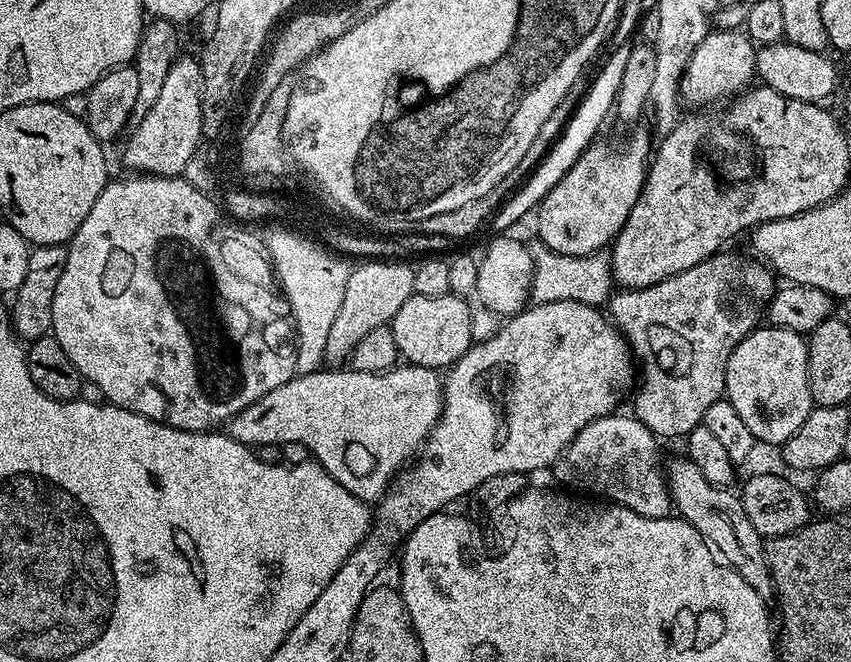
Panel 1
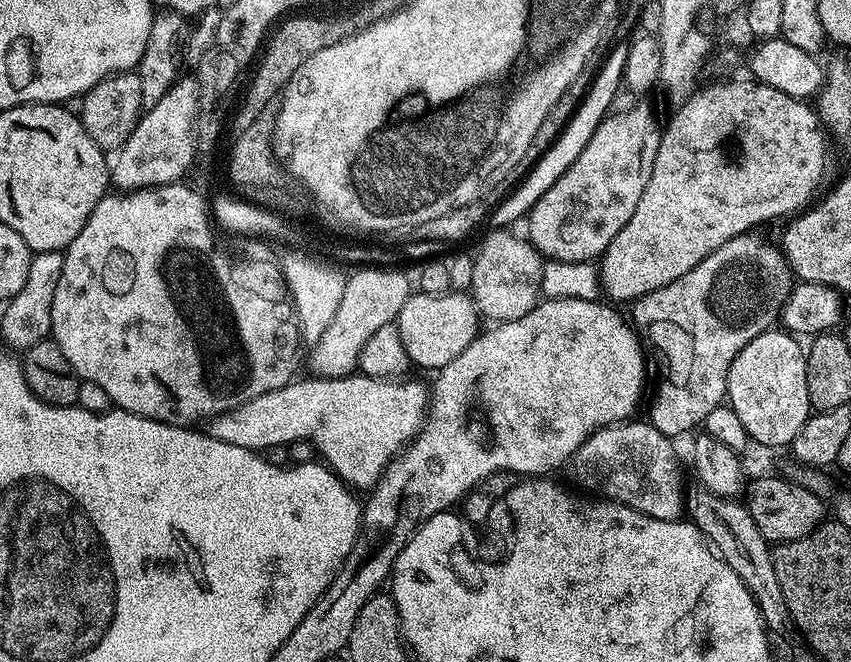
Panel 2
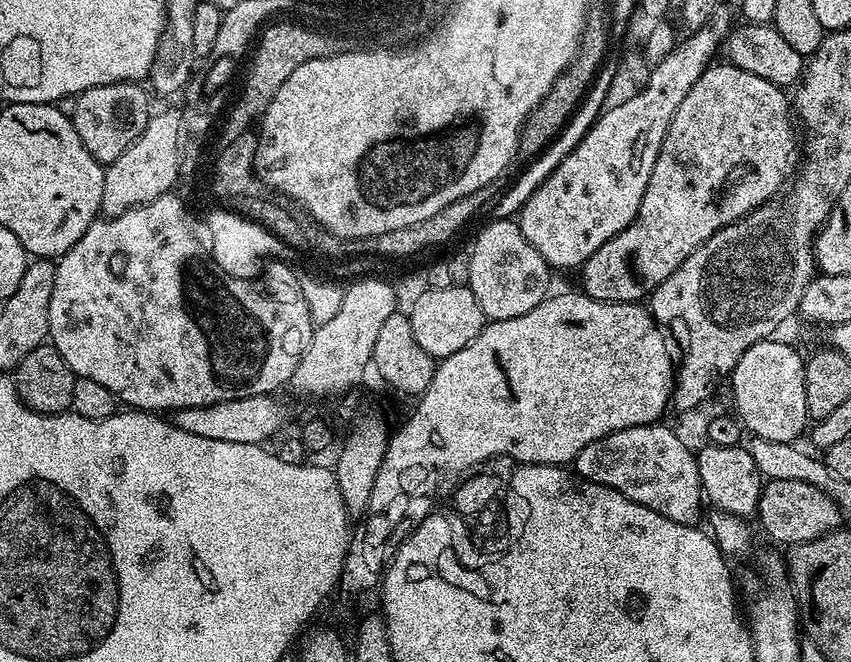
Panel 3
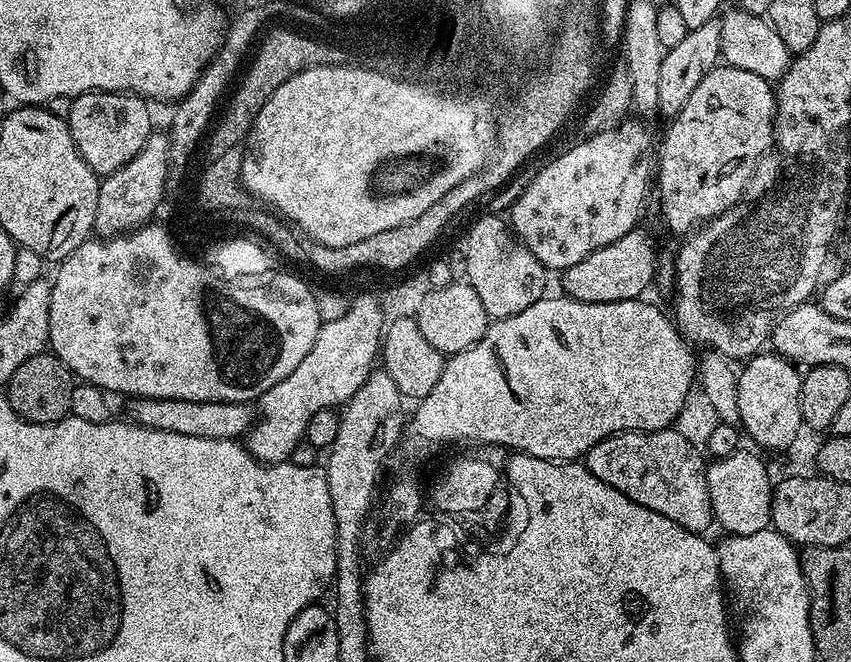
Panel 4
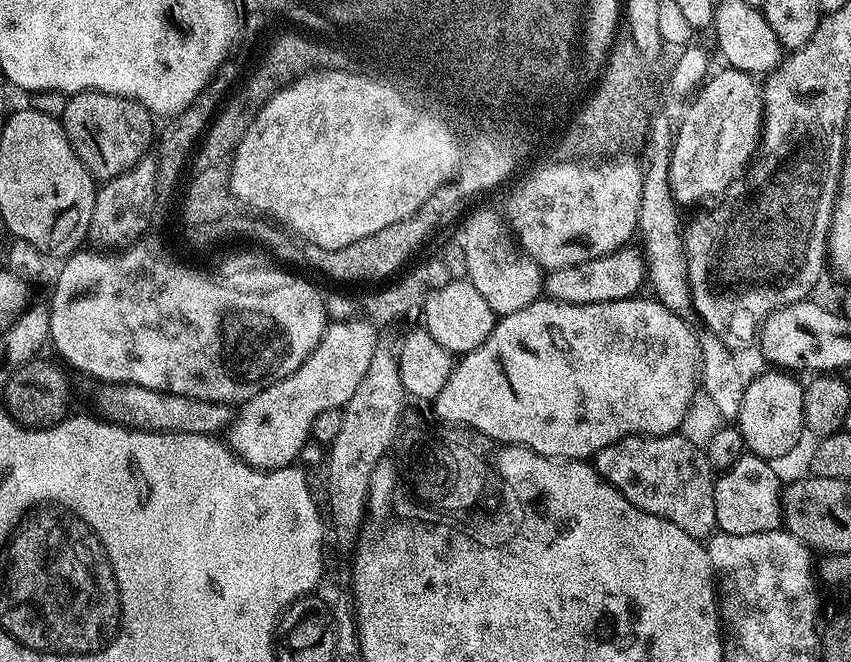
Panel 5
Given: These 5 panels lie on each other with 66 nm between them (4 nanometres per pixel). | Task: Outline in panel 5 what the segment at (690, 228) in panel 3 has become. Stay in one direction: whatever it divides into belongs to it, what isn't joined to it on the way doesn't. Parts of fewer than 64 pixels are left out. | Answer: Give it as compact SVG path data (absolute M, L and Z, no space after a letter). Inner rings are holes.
M725 67L723 71L716 77L713 75L699 89L700 97L696 96L693 99L691 115L688 115L686 122L683 122L681 129L677 131L676 144L673 146L672 158L675 161L677 175L684 178L687 172L697 171L694 184L702 191L708 187L716 191L718 186L735 185L735 180L751 165L752 157L756 155L756 149L760 146L760 133L764 127L764 97L757 77L740 72L737 68ZM625 246L590 262L551 269L543 277L543 291L547 299L560 304L597 304L615 300L631 300L646 284L644 257L639 247Z

